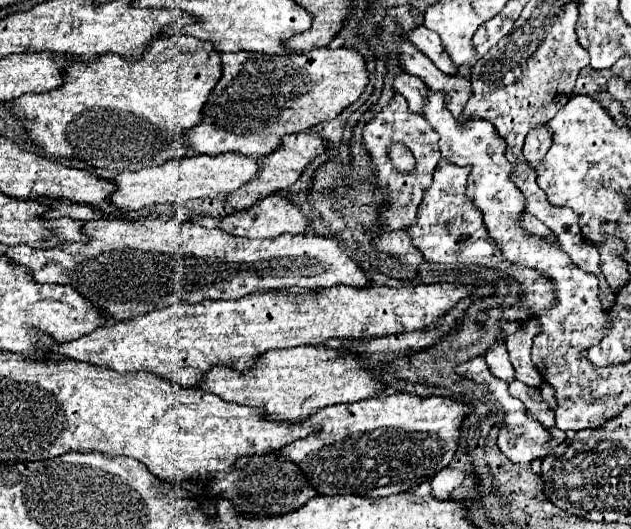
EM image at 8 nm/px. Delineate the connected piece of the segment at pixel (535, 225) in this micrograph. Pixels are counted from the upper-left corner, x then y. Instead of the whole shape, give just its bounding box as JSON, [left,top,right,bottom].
[523,213,557,243]

